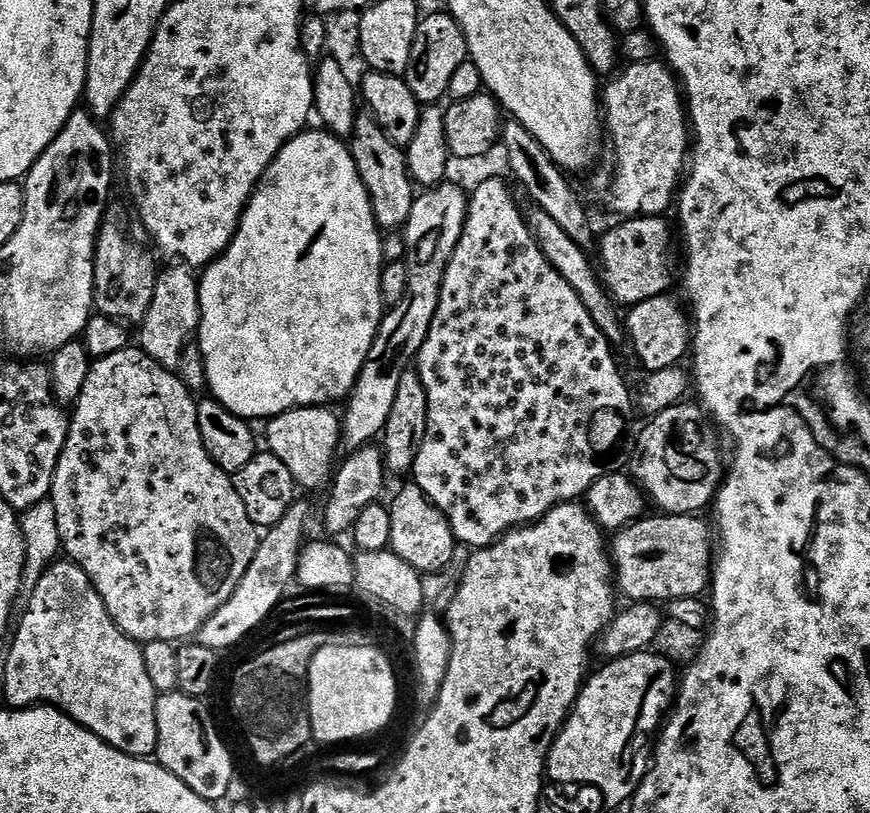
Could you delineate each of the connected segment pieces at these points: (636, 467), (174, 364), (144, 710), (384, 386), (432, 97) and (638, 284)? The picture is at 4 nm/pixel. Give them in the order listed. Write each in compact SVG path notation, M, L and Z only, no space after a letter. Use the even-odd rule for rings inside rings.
M681 402L662 410L662 414L651 417L647 421L648 425L640 432L640 437L634 440L634 447L630 452L630 475L640 489L644 491L645 497L657 504L661 513L670 516L690 516L703 513L704 507L711 505L715 501L717 492L720 491L721 483L726 475L726 464L720 461L720 456L716 453L716 444L708 437L708 432L704 429L706 413L699 403ZM684 456L692 456L696 463L696 468Z
M172 262L168 269L161 271L156 277L154 286L154 302L150 302L150 310L146 310L146 318L139 324L139 347L154 362L164 368L179 369L182 354L187 344L193 343L200 331L200 281L197 273L183 262Z
M64 558L48 567L34 589L34 598L30 598L30 610L26 610L15 625L11 640L8 657L3 657L2 662L6 666L6 694L3 699L12 708L58 708L71 720L76 720L83 728L88 728L95 736L128 756L148 758L155 753L158 693L150 682L150 674L146 674L144 649L112 621L106 602L102 602L98 590L94 590L90 578L86 578L77 564Z
M449 182L429 187L416 197L410 218L402 229L408 247L406 294L402 302L391 305L390 311L381 320L368 360L352 387L351 396L347 397L348 409L342 412L342 448L345 453L369 447L375 441L372 439L383 433L390 410L394 407L394 398L398 395L398 382L402 382L402 374L409 371L410 365L419 356L426 334L430 334L430 322L434 322L434 314L438 310L446 270L466 226L469 199L469 193Z
M447 11L432 12L423 17L414 34L414 46L410 46L410 66L405 70L404 81L410 86L410 94L422 106L440 104L448 95L448 87L458 66L470 60L468 43L462 26Z
M634 216L621 219L605 236L598 240L598 268L602 273L604 286L613 300L620 306L631 306L646 302L646 298L662 296L672 289L672 228L664 216Z

